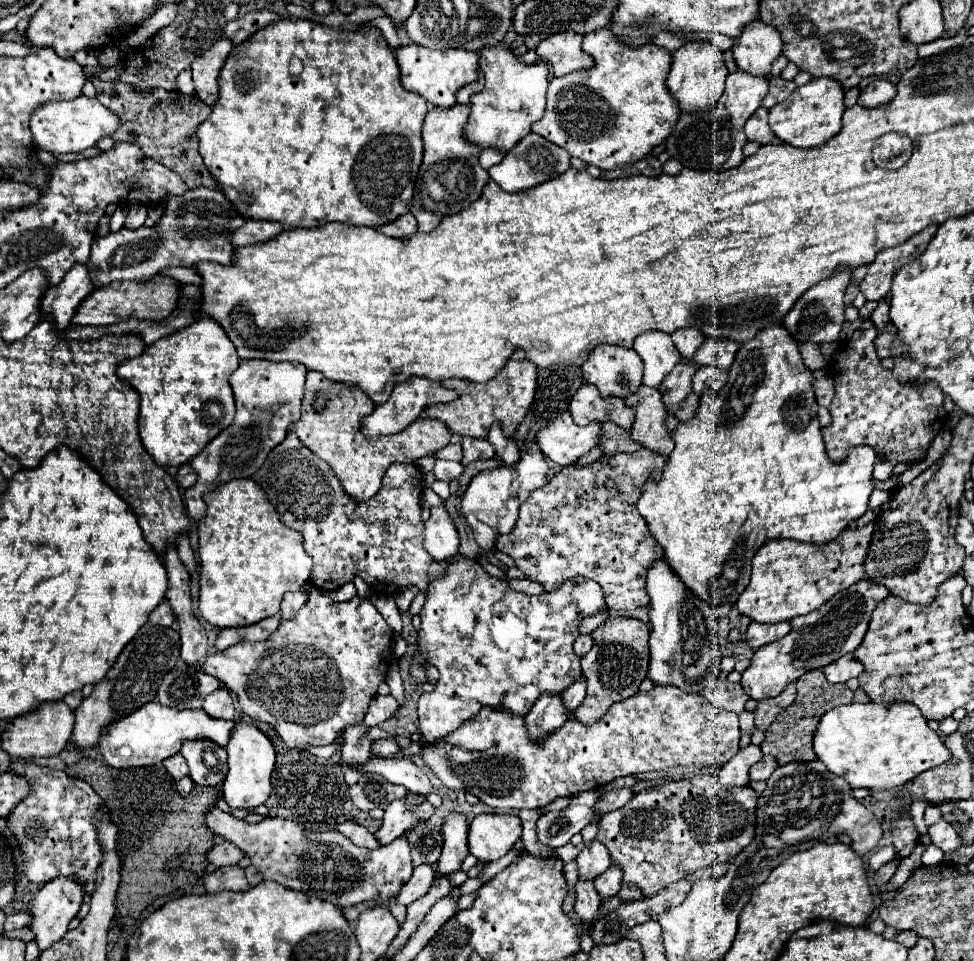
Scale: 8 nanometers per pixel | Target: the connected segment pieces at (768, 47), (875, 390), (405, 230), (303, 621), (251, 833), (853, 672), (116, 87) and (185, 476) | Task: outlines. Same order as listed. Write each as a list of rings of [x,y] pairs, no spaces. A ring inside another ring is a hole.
[[[761,20],[747,24],[743,36],[735,40],[733,48],[739,70],[763,78],[771,78],[771,66],[781,54],[783,42],[777,36],[777,30],[769,28],[769,24],[763,24]]]
[[[865,320],[853,336],[841,346],[833,366],[835,396],[829,406],[831,424],[821,428],[825,450],[831,462],[843,462],[855,446],[871,446],[877,456],[895,464],[913,464],[927,456],[927,450],[945,426],[943,394],[935,384],[901,384],[891,370],[881,366],[875,352],[875,336],[871,320]]]
[[[411,212],[399,216],[393,224],[387,224],[387,226],[381,226],[381,228],[375,228],[391,238],[407,238],[407,236],[413,236],[417,232],[417,220]]]
[[[311,588],[309,604],[305,604],[305,608],[291,620],[281,620],[279,628],[267,640],[253,644],[239,642],[223,652],[215,652],[213,656],[207,656],[203,672],[215,676],[223,686],[235,692],[241,710],[251,718],[271,724],[289,748],[325,746],[331,744],[345,726],[363,720],[369,702],[385,680],[391,652],[393,630],[371,600],[353,598],[349,602],[333,602],[329,594]]]
[[[213,806],[207,808],[205,820],[213,834],[239,846],[251,858],[251,866],[243,870],[241,866],[225,866],[205,876],[205,890],[211,894],[223,890],[243,892],[263,880],[275,880],[291,890],[323,898],[333,906],[349,908],[365,900],[387,902],[391,896],[395,896],[401,890],[401,884],[413,872],[407,834],[399,836],[387,846],[367,850],[367,848],[357,848],[351,840],[339,836],[337,830],[307,832],[301,826],[297,826],[293,820],[285,818],[265,818],[257,824],[247,824],[245,820],[239,820]]]
[[[853,654],[849,656],[841,656],[839,660],[835,660],[833,664],[829,664],[829,668],[825,668],[825,676],[829,682],[837,684],[837,682],[847,682],[849,678],[855,678],[863,672],[861,662],[855,660]]]
[[[93,74],[87,78],[93,82],[97,90],[97,100],[113,114],[117,114],[121,120],[121,126],[111,136],[113,140],[127,140],[137,144],[149,158],[177,172],[189,188],[197,188],[197,186],[217,188],[213,176],[203,164],[201,154],[197,152],[199,144],[197,144],[195,130],[211,114],[211,108],[203,100],[199,100],[197,96],[185,96],[181,92],[167,92],[159,88],[157,92],[133,92],[129,84],[103,82]]]
[[[183,464],[183,466],[179,468],[179,474],[177,474],[179,486],[181,486],[183,490],[187,490],[187,488],[191,488],[191,486],[195,484],[195,480],[197,480],[197,474],[195,474],[195,470],[191,468],[191,464]]]

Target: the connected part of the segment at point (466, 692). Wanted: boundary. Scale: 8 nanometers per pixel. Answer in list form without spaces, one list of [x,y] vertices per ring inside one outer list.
[[[455,560],[447,566],[443,578],[429,584],[427,600],[421,610],[421,632],[417,646],[425,658],[439,668],[441,678],[431,694],[419,698],[419,732],[429,744],[437,744],[447,734],[455,732],[463,722],[479,714],[481,708],[511,712],[525,716],[543,694],[561,694],[575,684],[581,674],[579,656],[573,652],[573,642],[579,636],[579,624],[585,616],[597,614],[605,606],[599,584],[585,578],[565,582],[557,592],[539,596],[519,594],[507,582],[489,576],[477,560]]]

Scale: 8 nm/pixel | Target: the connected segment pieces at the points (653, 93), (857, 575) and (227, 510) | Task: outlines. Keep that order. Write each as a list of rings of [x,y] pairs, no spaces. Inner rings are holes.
[[[607,28],[585,36],[583,50],[593,56],[595,66],[551,80],[545,116],[531,132],[601,170],[643,160],[673,132],[679,118],[677,106],[665,92],[671,54],[655,44],[625,48]]]
[[[875,522],[867,528],[847,528],[833,544],[811,546],[795,540],[771,540],[753,558],[753,574],[745,592],[739,596],[737,610],[753,622],[777,624],[795,616],[809,614],[829,602],[837,592],[865,578],[865,560],[875,532]]]
[[[251,478],[231,480],[203,496],[207,504],[207,514],[199,520],[199,560],[201,560],[201,580],[199,580],[199,610],[201,616],[217,628],[249,626],[261,622],[263,618],[275,616],[285,592],[301,590],[311,574],[311,558],[303,550],[303,536],[287,528],[275,508],[269,504],[265,492],[257,488]]]

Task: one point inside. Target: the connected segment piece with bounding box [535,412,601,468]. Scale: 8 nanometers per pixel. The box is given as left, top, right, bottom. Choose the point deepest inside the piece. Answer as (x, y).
(564, 442)

